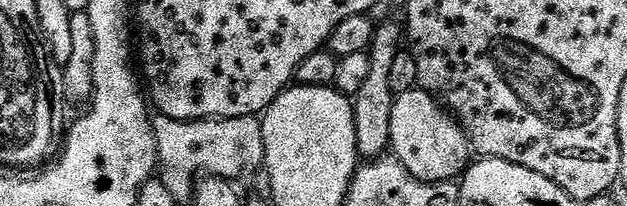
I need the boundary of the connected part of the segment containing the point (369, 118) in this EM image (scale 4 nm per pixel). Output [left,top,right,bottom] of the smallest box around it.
[352,22,404,161]

